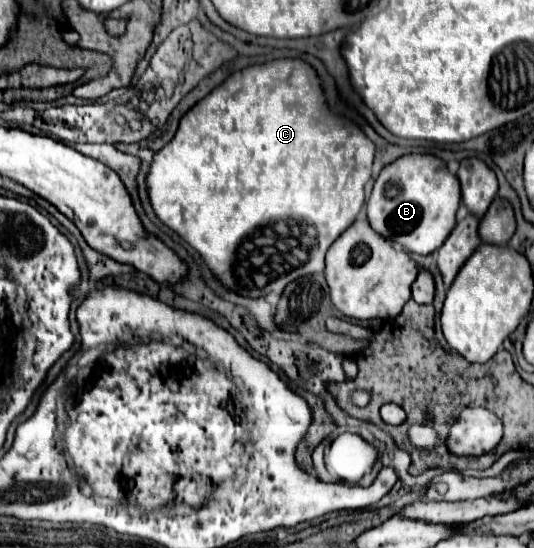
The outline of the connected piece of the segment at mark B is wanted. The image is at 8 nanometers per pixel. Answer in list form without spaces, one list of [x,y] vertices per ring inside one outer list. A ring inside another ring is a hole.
[[[404,155],[386,165],[366,203],[368,221],[374,231],[394,239],[410,253],[430,255],[440,249],[448,231],[456,225],[460,205],[460,181],[446,169],[446,163],[434,155]]]

